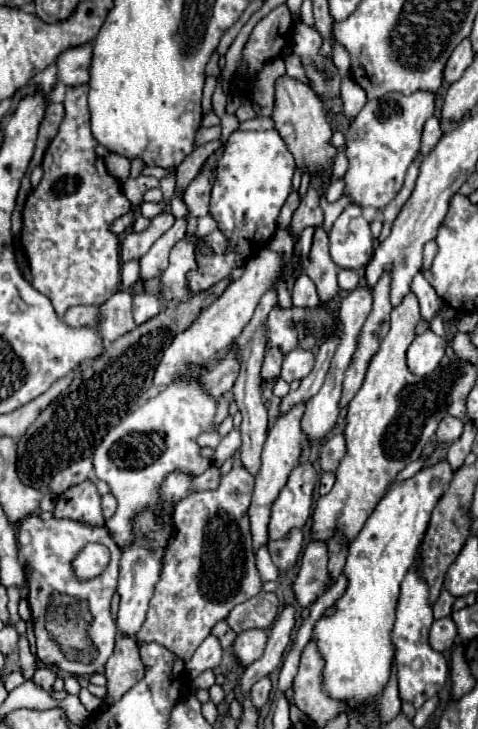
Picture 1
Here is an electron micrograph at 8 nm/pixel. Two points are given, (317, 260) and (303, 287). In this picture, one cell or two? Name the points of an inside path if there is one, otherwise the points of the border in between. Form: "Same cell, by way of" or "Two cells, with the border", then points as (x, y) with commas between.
Two cells, with the border (301, 270), (307, 273), (308, 277), (314, 282), (314, 285), (316, 285), (317, 294), (321, 302)

